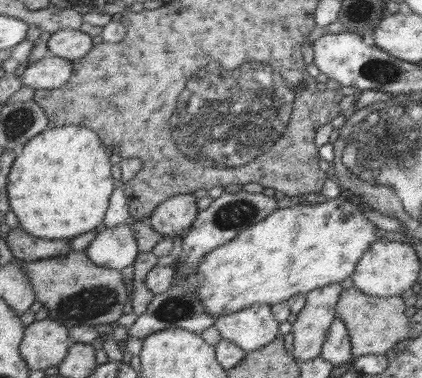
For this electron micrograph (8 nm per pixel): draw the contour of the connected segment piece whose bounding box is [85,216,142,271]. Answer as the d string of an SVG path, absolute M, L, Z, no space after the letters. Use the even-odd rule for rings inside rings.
M129 216L124 224L97 233L85 250L88 259L98 267L118 271L134 264L139 251L130 225L137 221L142 220Z

